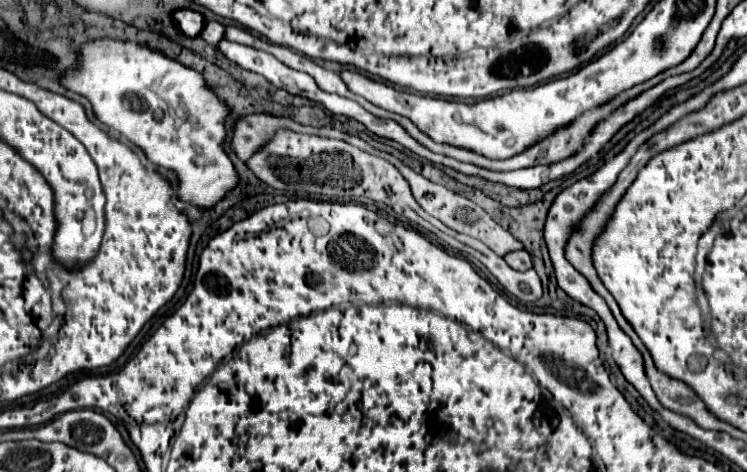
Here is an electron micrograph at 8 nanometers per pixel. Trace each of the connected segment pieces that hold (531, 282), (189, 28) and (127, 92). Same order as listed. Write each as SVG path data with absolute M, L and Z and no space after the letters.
M488 250L486 254L486 268L490 270L490 274L510 292L514 294L520 302L526 302L526 304L532 304L536 302L540 296L542 296L542 284L540 284L540 278L534 270L526 270L526 272L518 272L518 270L512 270L504 258L496 256L494 252Z
M182 8L182 10L172 12L170 18L172 18L172 22L176 24L176 28L178 28L182 34L190 36L190 38L198 36L200 30L202 30L202 26L204 26L204 18L202 18L198 12L188 10L188 8Z
M108 38L86 44L84 50L80 50L80 60L82 66L64 76L64 86L90 98L100 122L140 146L154 164L172 168L180 178L182 200L192 202L200 208L210 208L236 186L236 170L226 150L222 148L226 136L224 118L228 116L228 108L210 88L204 86L204 78L196 70L190 70L146 46L138 46L132 42L112 42Z

